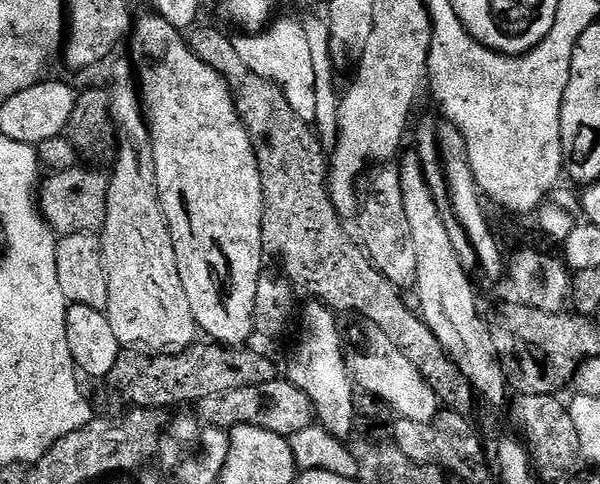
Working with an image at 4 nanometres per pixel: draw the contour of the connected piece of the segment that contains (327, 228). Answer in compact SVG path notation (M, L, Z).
M195 28L189 34L190 49L199 59L208 63L230 84L230 91L234 94L234 102L238 105L238 112L242 114L242 122L246 124L246 130L254 144L258 166L260 167L260 179L264 191L264 219L262 220L262 239L267 246L270 245L282 256L286 264L285 276L295 286L307 289L314 299L321 299L331 309L342 313L359 313L361 320L376 323L392 339L393 346L398 347L408 357L412 366L423 376L435 394L443 402L458 403L454 401L466 401L472 397L469 384L462 377L462 372L454 366L454 361L446 354L444 347L440 347L440 339L432 335L432 331L426 326L421 316L413 308L406 306L402 298L403 290L393 285L370 262L366 256L366 250L357 240L354 241L346 234L344 218L336 211L336 207L330 198L330 186L328 184L328 149L323 145L322 138L305 121L292 111L292 103L284 95L284 91L276 83L256 75L256 71L249 69L240 59L236 52L236 44L229 41L218 29Z

